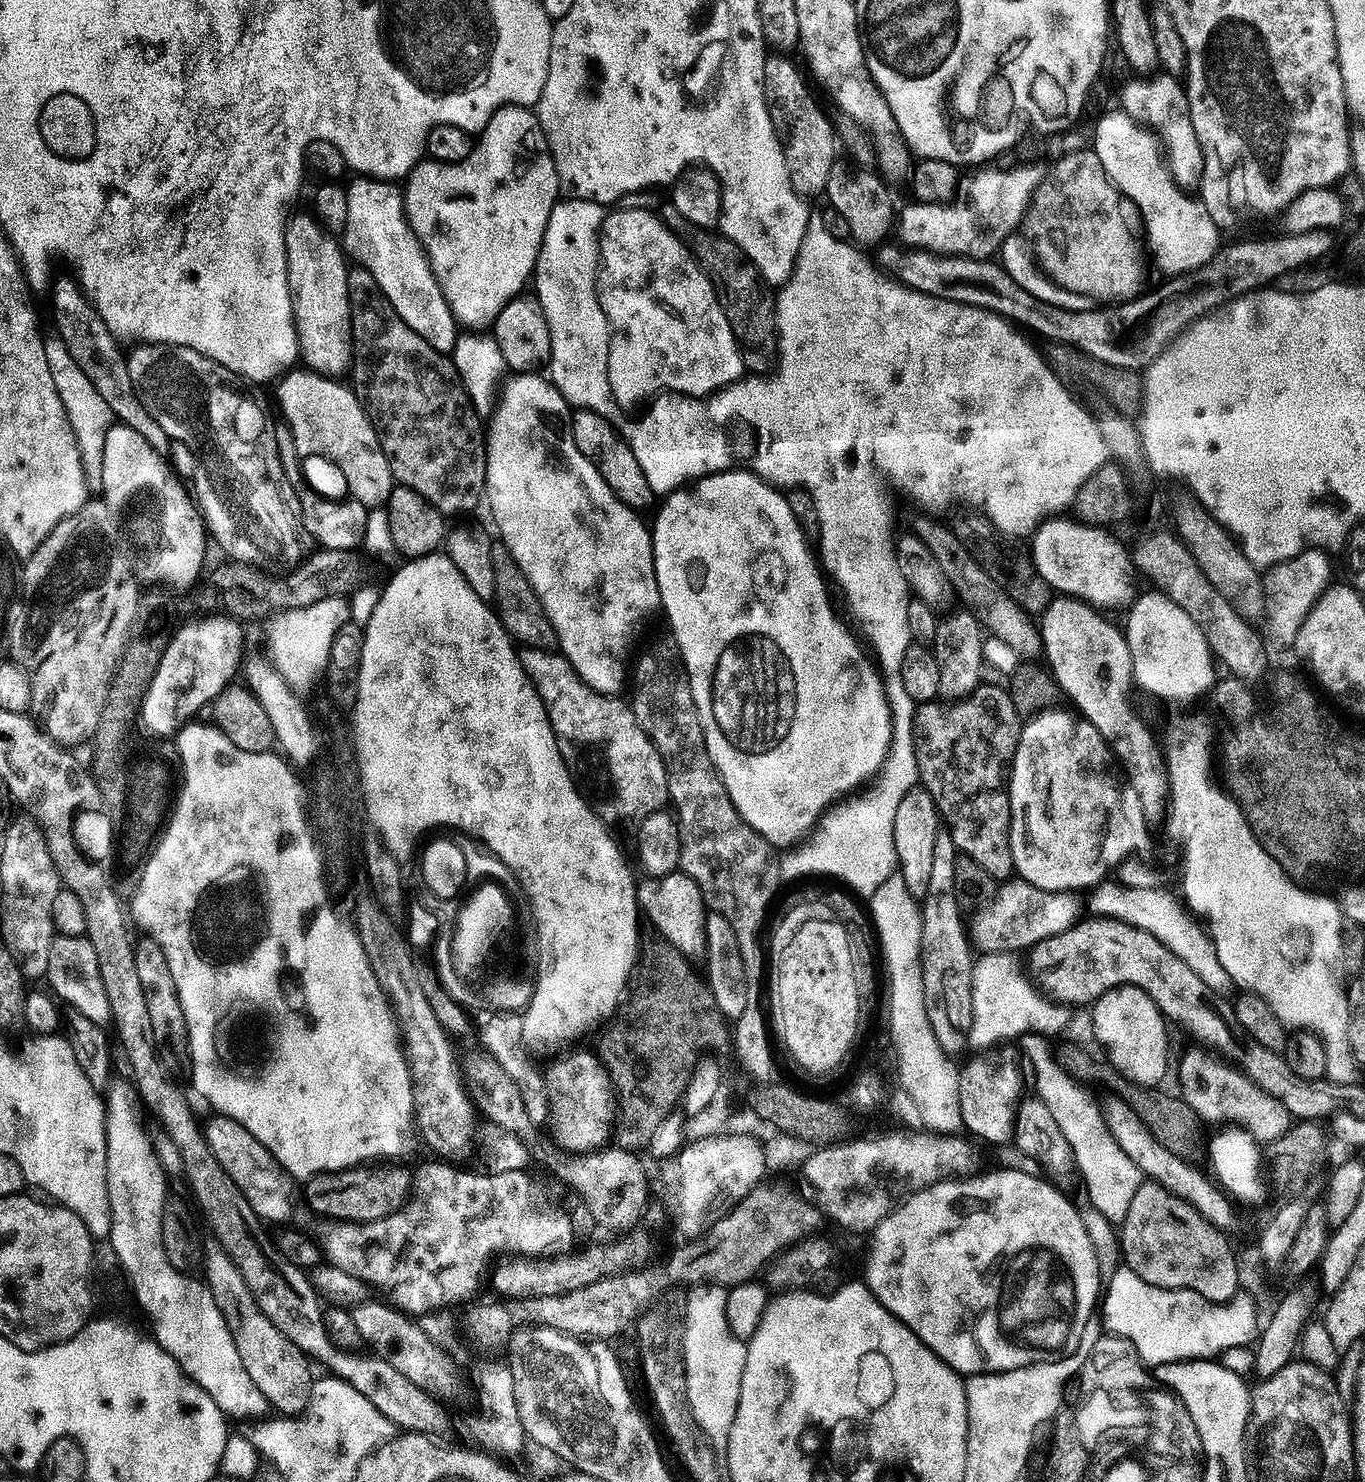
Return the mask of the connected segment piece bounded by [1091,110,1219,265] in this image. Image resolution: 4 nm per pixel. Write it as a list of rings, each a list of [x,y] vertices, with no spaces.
[[[1123,110],[1112,111],[1105,111],[1095,121],[1097,122],[1096,137],[1093,138],[1091,147],[1098,154],[1098,162],[1102,162],[1102,170],[1106,170],[1106,174],[1111,178],[1121,197],[1144,215],[1142,228],[1156,228],[1156,244],[1164,244],[1164,258],[1157,258],[1154,262],[1162,262],[1163,265],[1166,260],[1201,260],[1203,264],[1208,264],[1219,247],[1216,230],[1218,224],[1213,213],[1206,210],[1203,203],[1194,204],[1184,198],[1185,193],[1179,190],[1164,167],[1161,149],[1157,146],[1153,135],[1147,129],[1137,126]]]

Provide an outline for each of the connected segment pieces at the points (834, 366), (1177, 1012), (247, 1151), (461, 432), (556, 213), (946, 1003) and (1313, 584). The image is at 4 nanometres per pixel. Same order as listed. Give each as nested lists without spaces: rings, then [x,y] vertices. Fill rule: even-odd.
[[[809,211],[806,234],[802,234],[802,246],[798,246],[794,270],[774,296],[778,333],[778,359],[774,371],[771,374],[745,375],[707,398],[665,391],[651,401],[652,409],[641,420],[622,428],[622,435],[628,441],[630,450],[634,450],[634,458],[638,458],[638,466],[642,466],[642,474],[646,474],[646,482],[650,482],[650,490],[654,494],[674,492],[689,482],[695,482],[702,476],[713,476],[716,472],[747,470],[777,489],[803,489],[813,500],[820,500],[817,506],[820,524],[828,524],[828,557],[822,561],[823,571],[830,576],[832,573],[837,586],[848,592],[848,604],[865,638],[880,655],[878,671],[883,677],[900,672],[900,644],[909,644],[912,635],[907,626],[908,600],[896,600],[896,575],[901,575],[902,567],[892,540],[892,504],[886,497],[880,496],[880,476],[890,487],[897,488],[902,495],[909,496],[918,507],[928,512],[948,512],[955,504],[969,504],[985,512],[988,515],[987,523],[1005,537],[1028,538],[1046,520],[1063,513],[1060,511],[1075,501],[1076,492],[1086,482],[1086,478],[1090,478],[1090,474],[1097,472],[1106,463],[1106,453],[1102,440],[1092,444],[1092,452],[1078,452],[1090,450],[1088,446],[1076,442],[1092,442],[1092,434],[1100,432],[1096,420],[1092,416],[1084,416],[1084,411],[1080,412],[1080,408],[1072,404],[1072,396],[1064,396],[1064,392],[1060,392],[1060,384],[1056,384],[1054,374],[1044,372],[1044,364],[1032,356],[1029,337],[1019,336],[1009,321],[989,309],[937,300],[935,296],[907,288],[899,280],[881,271],[873,261],[872,265],[859,251],[863,252],[855,243],[834,238],[834,234],[826,230],[826,222],[819,211]]]
[[[1081,919],[1062,934],[1046,938],[1027,949],[1026,976],[1048,1000],[1065,1006],[1091,1006],[1099,996],[1121,984],[1140,988],[1156,1003],[1165,1021],[1181,1024],[1200,1043],[1197,1045],[1211,1050],[1219,1059],[1239,1069],[1259,1088],[1266,1090],[1270,1098],[1278,1098],[1292,1118],[1300,1122],[1321,1122],[1337,1111],[1335,1094],[1320,1088],[1324,1086],[1319,1083],[1298,1078],[1275,1049],[1258,1043],[1253,1043],[1252,1048],[1240,1048],[1236,1041],[1237,1029],[1220,1017],[1225,1001],[1213,995],[1197,974],[1158,938],[1124,921],[1089,919]]]
[[[216,1114],[213,1117],[209,1124],[203,1125],[206,1142],[214,1158],[218,1158],[218,1166],[222,1166],[222,1170],[230,1174],[234,1186],[242,1190],[253,1213],[264,1220],[290,1219],[296,1208],[296,1200],[298,1204],[298,1184],[294,1177],[273,1158],[266,1146],[258,1142],[258,1138],[254,1138],[254,1134],[250,1134],[250,1130],[246,1130],[246,1126],[228,1116]]]
[[[354,266],[348,271],[348,302],[352,305],[352,366],[350,369],[351,387],[354,389],[356,397],[360,399],[360,404],[364,408],[364,413],[368,416],[368,421],[376,428],[376,433],[380,439],[382,450],[386,454],[386,458],[390,462],[390,470],[392,471],[393,481],[397,485],[414,490],[418,494],[422,494],[422,498],[426,498],[437,508],[445,517],[451,518],[459,512],[468,512],[471,508],[476,508],[482,504],[482,497],[485,495],[484,479],[486,478],[486,428],[480,424],[480,416],[475,412],[474,401],[469,396],[469,392],[465,388],[465,384],[459,373],[456,372],[456,366],[452,363],[451,355],[439,352],[430,346],[430,343],[422,338],[415,330],[402,320],[402,318],[392,308],[392,304],[380,292],[374,276],[366,269]]]
[[[561,198],[550,210],[550,222],[546,222],[546,234],[542,238],[540,253],[536,259],[534,273],[534,295],[546,314],[546,326],[550,330],[550,350],[552,358],[546,368],[557,390],[573,409],[588,408],[607,420],[619,421],[622,409],[612,396],[608,381],[608,342],[610,329],[608,319],[596,296],[596,277],[600,267],[600,228],[606,215],[605,205],[593,200]]]
[[[946,830],[938,831],[934,840],[929,885],[920,901],[920,961],[923,993],[926,994],[926,1016],[939,1044],[949,1054],[957,1054],[962,1048],[965,1049],[972,1014],[971,970],[974,956],[964,921],[960,918],[960,896],[954,880],[957,855],[958,849],[950,834]]]
[[[1320,550],[1300,552],[1284,564],[1273,564],[1263,573],[1264,609],[1262,615],[1262,636],[1269,645],[1277,644],[1280,648],[1291,649],[1296,642],[1296,635],[1318,598],[1333,583],[1332,568],[1328,565],[1329,557]]]

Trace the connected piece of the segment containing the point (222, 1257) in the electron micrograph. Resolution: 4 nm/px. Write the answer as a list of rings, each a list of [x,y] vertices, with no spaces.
[[[213,1250],[203,1261],[204,1268],[208,1271],[206,1283],[212,1292],[218,1310],[223,1314],[228,1323],[228,1331],[232,1333],[232,1341],[238,1350],[238,1358],[242,1358],[242,1366],[246,1366],[246,1374],[254,1378],[254,1386],[262,1390],[277,1413],[288,1418],[295,1418],[304,1411],[310,1398],[310,1390],[314,1387],[313,1365],[309,1357],[305,1356],[302,1349],[294,1346],[290,1338],[280,1333],[260,1312],[260,1307],[254,1302],[242,1274],[234,1266],[234,1262],[222,1251]]]

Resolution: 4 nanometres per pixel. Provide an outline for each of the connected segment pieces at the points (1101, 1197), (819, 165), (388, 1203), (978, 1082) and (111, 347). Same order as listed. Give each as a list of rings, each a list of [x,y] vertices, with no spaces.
[[[1028,1032],[1021,1037],[1020,1042],[1024,1044],[1025,1050],[1034,1066],[1036,1072],[1036,1090],[1037,1097],[1043,1101],[1050,1114],[1053,1115],[1054,1122],[1057,1123],[1058,1128],[1065,1135],[1066,1140],[1071,1146],[1072,1153],[1075,1155],[1075,1162],[1079,1175],[1084,1176],[1084,1180],[1090,1186],[1091,1194],[1096,1198],[1097,1202],[1102,1204],[1100,1212],[1081,1211],[1082,1226],[1086,1226],[1086,1234],[1090,1234],[1090,1242],[1096,1251],[1096,1257],[1100,1263],[1101,1277],[1107,1278],[1113,1276],[1118,1265],[1122,1260],[1122,1253],[1120,1251],[1120,1242],[1118,1239],[1117,1229],[1111,1228],[1108,1225],[1108,1220],[1104,1216],[1110,1216],[1111,1220],[1116,1224],[1121,1223],[1125,1215],[1129,1212],[1130,1202],[1135,1200],[1137,1190],[1143,1187],[1144,1175],[1138,1170],[1138,1166],[1126,1157],[1122,1148],[1114,1142],[1113,1136],[1109,1130],[1106,1129],[1106,1124],[1103,1115],[1103,1109],[1092,1100],[1091,1096],[1083,1089],[1085,1088],[1075,1077],[1069,1075],[1064,1067],[1056,1059],[1055,1053],[1051,1052],[1051,1042],[1042,1033]]]
[[[772,54],[764,61],[764,97],[776,134],[784,146],[784,157],[795,192],[813,198],[828,187],[830,170],[838,162],[838,137],[830,116],[816,105],[804,76],[784,54]]]
[[[364,1162],[359,1166],[339,1168],[336,1171],[318,1172],[308,1177],[302,1184],[302,1200],[309,1204],[320,1218],[331,1218],[336,1222],[365,1224],[371,1220],[381,1220],[391,1212],[397,1212],[410,1192],[409,1169],[395,1168],[392,1162]]]
[[[985,1049],[974,1054],[968,1064],[961,1067],[959,1078],[959,1108],[964,1115],[964,1128],[972,1131],[974,1135],[981,1136],[984,1140],[989,1140],[996,1146],[1004,1146],[1015,1137],[1016,1121],[1018,1119],[1018,1109],[1020,1101],[1018,1098],[1022,1092],[1022,1074],[1020,1066],[1014,1053],[1002,1052],[996,1049]]]
[[[57,277],[52,284],[52,304],[54,306],[55,331],[68,348],[71,358],[78,363],[80,373],[94,384],[102,395],[104,404],[110,406],[113,417],[136,430],[153,449],[159,453],[167,451],[170,437],[162,429],[152,414],[146,410],[143,399],[137,394],[133,379],[130,378],[125,353],[111,330],[106,326],[97,310],[88,301],[73,277]]]

